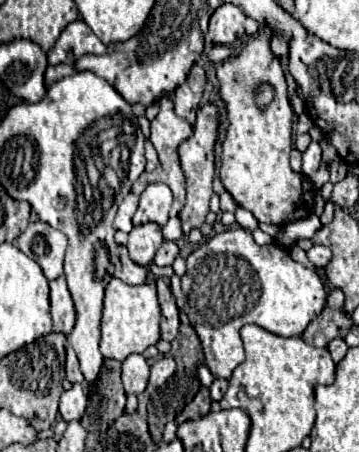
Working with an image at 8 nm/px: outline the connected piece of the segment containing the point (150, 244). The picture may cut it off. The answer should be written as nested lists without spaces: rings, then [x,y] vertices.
[[[144,223],[128,233],[128,251],[138,265],[150,265],[158,247],[162,245],[162,229],[158,223]]]

